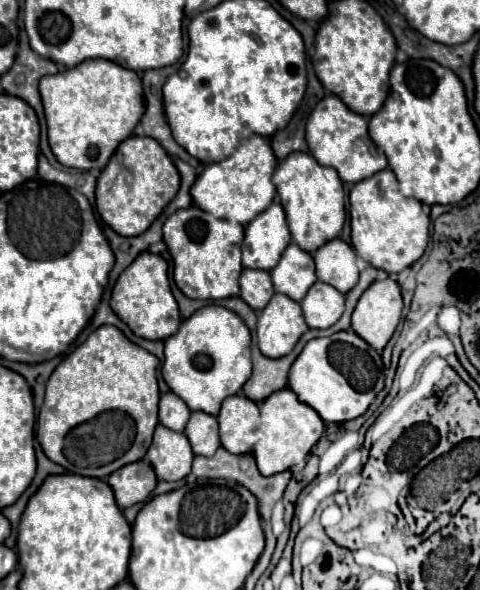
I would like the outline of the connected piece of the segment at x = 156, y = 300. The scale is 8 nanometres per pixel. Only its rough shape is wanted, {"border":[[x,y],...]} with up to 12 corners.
{"border":[[143,251],[111,291],[111,309],[143,339],[185,320],[162,253]]}

